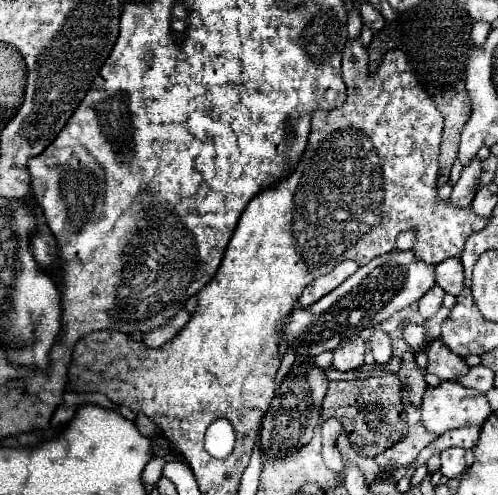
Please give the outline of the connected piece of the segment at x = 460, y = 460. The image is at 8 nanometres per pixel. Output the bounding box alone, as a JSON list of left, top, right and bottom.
[440,447,464,479]

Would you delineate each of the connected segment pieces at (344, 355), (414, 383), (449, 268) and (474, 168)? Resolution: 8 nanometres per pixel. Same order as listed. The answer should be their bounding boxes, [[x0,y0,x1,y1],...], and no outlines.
[[332,337,366,371],[398,353,426,407],[436,259,464,295],[452,157,482,207]]

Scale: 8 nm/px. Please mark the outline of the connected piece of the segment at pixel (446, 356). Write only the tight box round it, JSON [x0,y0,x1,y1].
[426,339,470,379]

